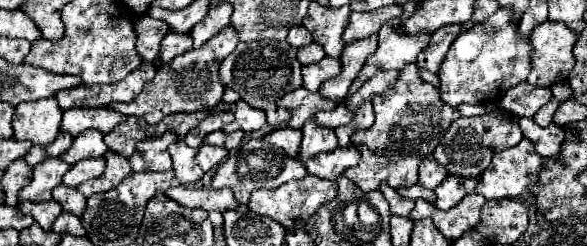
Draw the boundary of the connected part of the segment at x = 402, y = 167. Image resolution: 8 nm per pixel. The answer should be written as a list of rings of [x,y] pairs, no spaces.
[[[358,147],[362,159],[356,167],[344,171],[344,175],[354,181],[362,191],[378,189],[380,183],[388,183],[392,189],[410,187],[418,183],[418,165],[422,161],[420,155],[378,155],[368,147]]]

